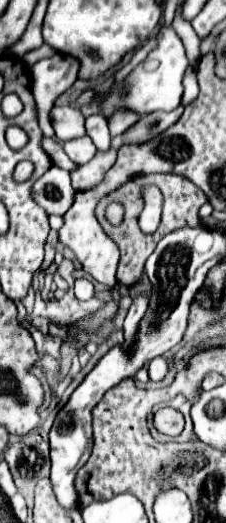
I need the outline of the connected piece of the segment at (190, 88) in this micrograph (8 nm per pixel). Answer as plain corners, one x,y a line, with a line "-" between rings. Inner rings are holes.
191,63
185,71
185,97
183,97
183,105
189,105
199,93
197,87
197,77
195,77
195,63

